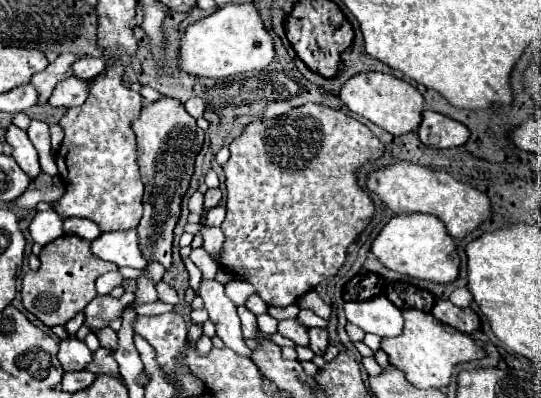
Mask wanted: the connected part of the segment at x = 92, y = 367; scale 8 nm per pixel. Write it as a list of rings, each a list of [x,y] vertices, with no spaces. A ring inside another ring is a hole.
[[[100,347],[100,349],[94,353],[92,363],[88,363],[88,369],[86,369],[86,371],[90,371],[90,373],[120,375],[120,373],[118,373],[118,363],[116,363],[116,359],[114,359],[114,351]]]

